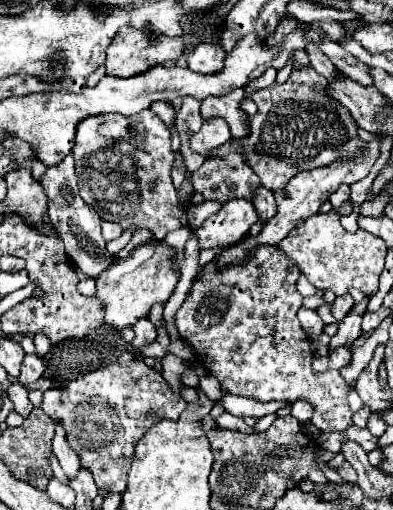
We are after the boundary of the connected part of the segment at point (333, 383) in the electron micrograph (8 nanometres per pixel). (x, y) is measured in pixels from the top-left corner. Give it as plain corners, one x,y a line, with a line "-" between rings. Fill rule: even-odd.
260,246
256,250
256,256
240,266
240,268
224,268
224,272
220,276
208,276
208,280
200,280
200,284
194,284
182,304
182,308
176,312
176,328
182,336
182,340
188,340
194,348
196,348
196,358
204,364
204,368
216,376
220,380
220,384
224,384
228,388
230,394
236,394
236,396
248,396
248,398
256,398
260,402
270,402
270,400
286,400
288,404
296,402
296,400
308,400
312,406
314,406
314,426
318,426
318,430
322,432
328,432
328,430
346,430
348,426
352,426
352,412
348,408
348,398
346,398
346,392
348,392
348,386
344,382
344,378
340,374
334,374
334,372
326,372
326,374
316,374
312,372
312,354
310,354
310,340
308,336
304,334
298,318
296,318
296,312
298,308
302,306
302,294
296,290
296,280
300,276
300,268
276,246

